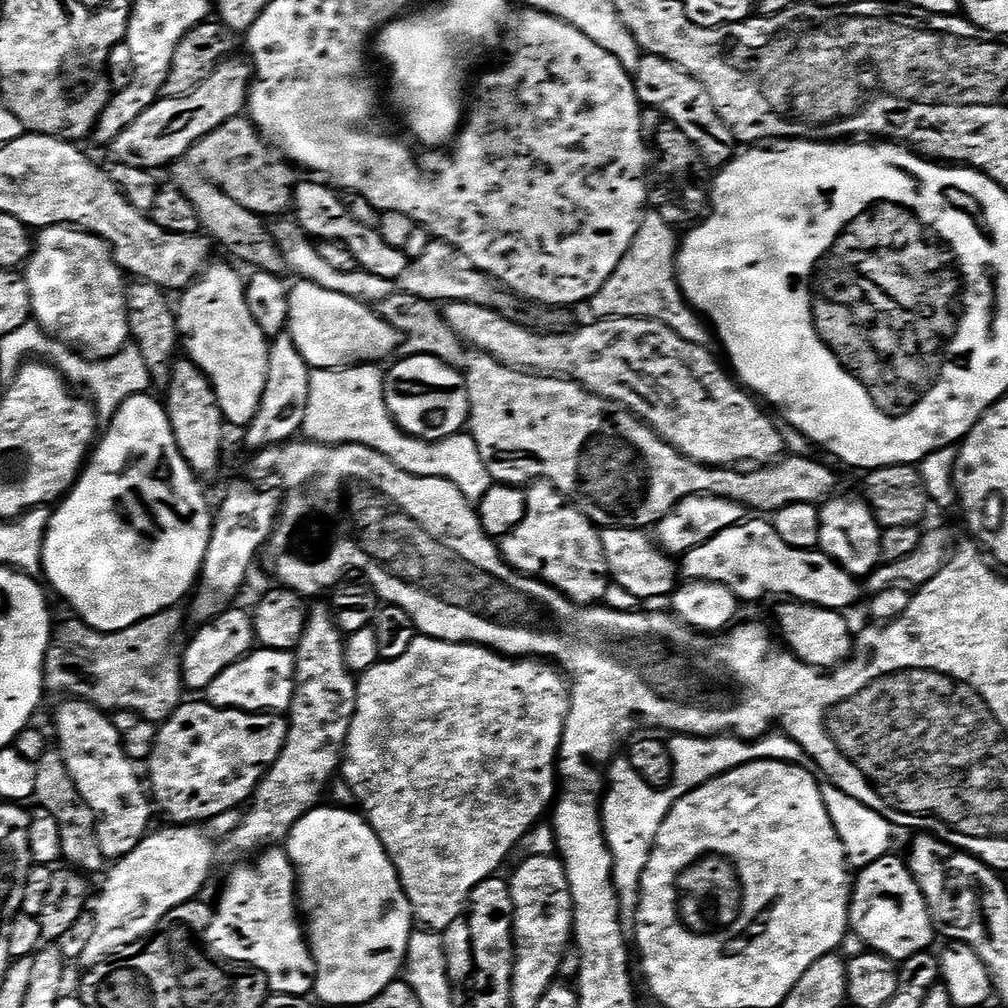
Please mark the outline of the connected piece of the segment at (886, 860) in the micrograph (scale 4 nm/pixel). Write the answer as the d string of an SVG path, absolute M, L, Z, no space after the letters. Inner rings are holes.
M884 855L855 873L852 898L848 901L848 922L864 946L888 960L903 962L914 954L929 951L937 929L911 868L894 855Z

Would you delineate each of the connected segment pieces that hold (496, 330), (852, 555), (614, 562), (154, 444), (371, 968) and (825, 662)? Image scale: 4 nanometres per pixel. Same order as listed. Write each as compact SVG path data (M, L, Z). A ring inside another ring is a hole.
M453 300L443 305L442 311L446 322L450 326L450 330L454 330L454 334L458 334L469 349L490 354L494 359L511 368L523 368L526 372L534 372L546 376L563 376L570 380L577 380L586 390L590 390L607 400L613 400L615 404L621 404L627 412L632 412L639 420L643 420L644 423L653 428L670 446L674 446L683 456L689 456L691 460L696 460L699 464L715 464L717 468L726 468L729 466L767 466L785 455L784 439L780 433L777 421L772 421L763 412L765 409L758 403L757 397L741 387L730 375L729 369L723 363L720 365L703 348L705 346L703 343L682 338L673 328L666 327L662 322L647 320L641 316L609 316L592 322L596 324L584 324L581 328L574 329L573 332L535 332L534 329L527 328L526 325L512 320L516 318L513 318L511 315L498 312L494 308L471 304L470 302Z
M833 495L819 505L820 538L819 551L825 552L838 566L842 566L851 576L866 578L881 563L879 522L874 518L870 506L863 499L852 496Z
M606 528L600 533L600 541L611 583L634 594L639 602L656 600L659 596L668 598L676 591L677 561L647 531L639 528Z
M152 394L126 398L126 402L122 402L122 406L112 415L112 419L107 421L106 428L108 428L108 433L105 434L104 441L102 441L102 436L99 443L95 445L90 459L85 463L80 473L79 480L72 485L72 491L55 505L54 511L51 513L48 521L48 533L44 536L42 572L43 575L48 575L53 590L62 599L68 600L69 606L76 611L73 613L85 624L89 624L99 632L117 632L126 630L126 626L134 626L154 614L165 612L167 608L177 607L181 603L179 600L184 595L187 597L193 591L194 585L200 578L200 567L206 558L206 546L210 542L214 512L211 507L208 509L208 500L204 497L203 490L200 489L201 481L186 462L186 458L182 458L182 454L178 450L178 442L174 442L167 407L161 401L159 404Z
M317 806L290 830L286 851L296 870L298 904L306 921L306 939L316 963L314 996L324 1004L356 1004L373 1000L401 975L414 931L412 907L396 868L375 830L351 807Z
M785 599L776 608L776 624L784 635L787 651L797 656L804 664L821 670L836 670L852 652L854 632L848 625L843 611L834 608L819 608L813 604L802 604L798 600Z

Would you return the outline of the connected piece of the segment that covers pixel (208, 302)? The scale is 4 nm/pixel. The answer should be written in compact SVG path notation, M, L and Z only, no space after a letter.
M209 263L183 289L181 296L184 297L180 304L178 300L175 309L176 325L180 327L183 351L188 351L185 352L187 359L196 364L212 383L225 421L229 425L247 426L251 424L254 414L258 414L258 406L266 390L270 340L262 334L262 330L258 330L258 322L254 322L250 306L246 306L245 277L240 277L231 268L231 263L216 263Z

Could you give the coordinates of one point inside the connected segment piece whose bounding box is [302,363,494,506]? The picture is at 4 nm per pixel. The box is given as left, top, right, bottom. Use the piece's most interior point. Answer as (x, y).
(347, 405)

